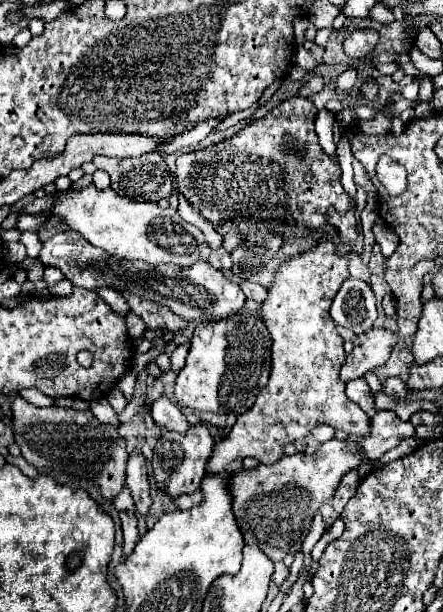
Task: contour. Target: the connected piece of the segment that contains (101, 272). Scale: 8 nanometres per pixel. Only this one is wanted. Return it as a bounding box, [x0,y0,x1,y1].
[38,231,245,323]

